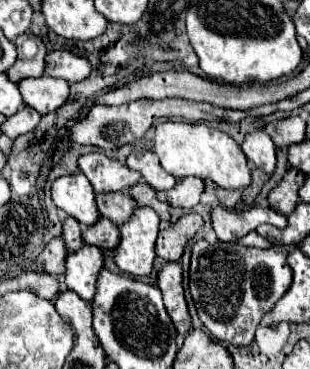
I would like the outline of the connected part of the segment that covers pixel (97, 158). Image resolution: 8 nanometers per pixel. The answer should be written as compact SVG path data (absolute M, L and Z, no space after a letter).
M87 153L79 157L79 171L89 179L97 193L127 191L141 181L141 175L103 153Z

